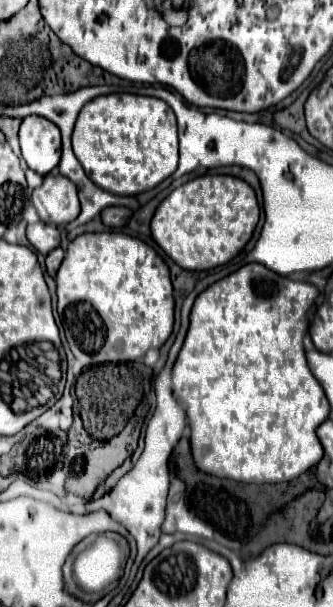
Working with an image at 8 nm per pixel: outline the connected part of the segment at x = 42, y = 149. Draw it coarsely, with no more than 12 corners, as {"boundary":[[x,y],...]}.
{"boundary":[[27,116],[19,130],[27,166],[47,176],[61,158],[59,128]]}

